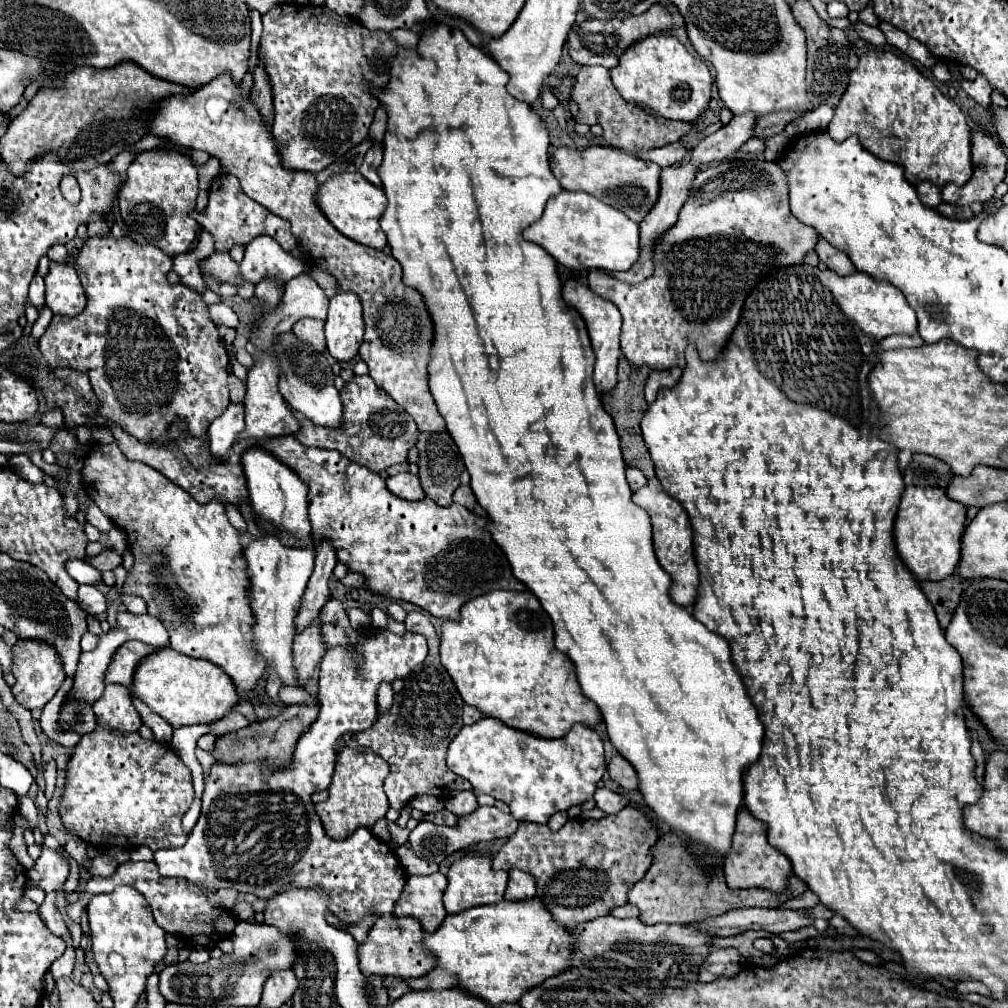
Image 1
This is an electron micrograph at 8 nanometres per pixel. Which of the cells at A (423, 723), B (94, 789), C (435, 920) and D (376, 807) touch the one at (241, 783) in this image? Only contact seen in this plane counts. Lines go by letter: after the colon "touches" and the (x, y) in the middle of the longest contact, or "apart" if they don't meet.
A: touches (427, 651)
B: touches (174, 847)
C: touches (400, 894)
D: touches (328, 834)

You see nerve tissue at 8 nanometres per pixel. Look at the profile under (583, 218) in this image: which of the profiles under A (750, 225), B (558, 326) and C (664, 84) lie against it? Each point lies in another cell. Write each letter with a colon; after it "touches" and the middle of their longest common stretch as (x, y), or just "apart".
A: touches (598, 269)
B: touches (535, 242)
C: apart

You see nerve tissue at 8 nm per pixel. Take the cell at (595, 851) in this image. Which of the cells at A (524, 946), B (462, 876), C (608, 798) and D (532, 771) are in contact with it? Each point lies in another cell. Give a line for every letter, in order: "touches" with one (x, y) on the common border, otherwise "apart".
A: touches (551, 912)
B: touches (496, 869)
C: touches (619, 810)
D: touches (533, 822)

